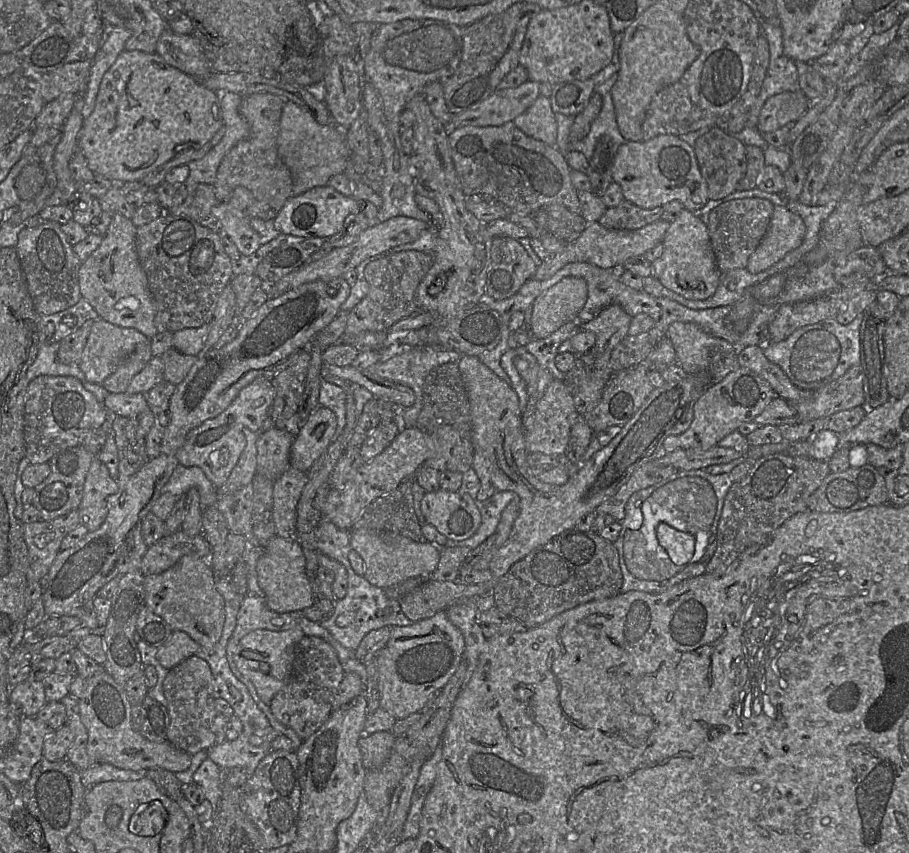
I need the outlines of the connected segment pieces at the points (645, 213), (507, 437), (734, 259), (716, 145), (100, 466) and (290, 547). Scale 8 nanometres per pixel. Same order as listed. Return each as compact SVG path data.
M624 199L618 206L608 207L598 222L606 228L634 230L657 221L662 212L662 206L644 209Z
M461 355L458 366L470 403L473 444L472 467L481 482L477 498L480 501L485 501L497 492L513 491L519 497L519 514L507 542L495 552L490 561L488 569L493 575L492 580L470 585L425 579L420 586L400 601L403 614L414 623L432 617L437 612L447 609L450 605L456 603L456 601L460 601L460 599L489 594L498 580L510 570L512 565L523 559L537 547L546 544L553 537L575 528L583 516L595 511L602 502L615 495L638 467L662 453L662 442L666 437L680 435L689 428L693 420L694 405L710 384L710 379L707 375L687 375L681 380L665 381L662 387L654 388L643 405L622 426L620 433L607 446L602 447L591 458L583 461L577 473L570 477L567 483L554 485L540 481L529 467L528 452L523 434L522 412L519 407L518 395L513 387L483 364L477 356Z
M738 198L721 203L709 214L707 227L716 263L721 273L746 268L750 255L767 233L774 204L764 198Z
M714 126L699 137L694 151L703 178L708 185L709 199L718 200L737 191L738 182L746 173L746 145L721 127Z
M95 457L87 472L83 496L78 506L79 523L88 532L97 530L105 520L107 498L118 491L118 484L107 467Z
M274 536L263 548L256 564L257 580L267 606L277 613L303 611L313 606L311 577L306 571L303 549L296 539Z

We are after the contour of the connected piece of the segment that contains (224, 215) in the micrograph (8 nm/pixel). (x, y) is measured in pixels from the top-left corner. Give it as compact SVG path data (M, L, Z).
M237 186L229 199L212 206L212 214L220 221L222 231L242 255L251 255L260 247L259 234L251 227L246 209L253 202L252 192Z

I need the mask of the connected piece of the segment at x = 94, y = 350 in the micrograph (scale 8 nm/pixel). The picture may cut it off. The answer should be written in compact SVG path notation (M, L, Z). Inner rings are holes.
M98 317L93 322L78 366L88 382L101 384L144 341L150 339L136 329L117 326Z

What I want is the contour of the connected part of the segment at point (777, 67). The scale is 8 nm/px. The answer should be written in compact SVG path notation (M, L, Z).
M761 20L762 33L769 44L770 62L760 94L749 111L746 126L751 128L757 128L761 109L770 97L799 89L797 65L794 60L784 54L781 27Z

